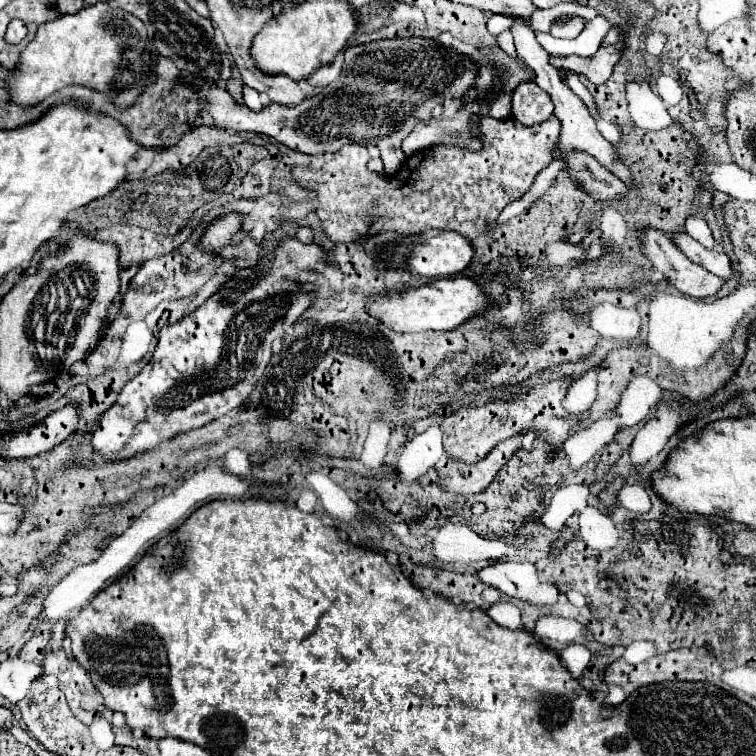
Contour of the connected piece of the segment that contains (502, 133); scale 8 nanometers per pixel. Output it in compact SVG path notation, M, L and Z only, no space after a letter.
M480 117L478 123L478 139L482 141L480 151L466 151L458 147L448 147L444 143L432 145L430 149L416 151L408 157L402 167L392 173L370 173L366 169L368 151L364 145L344 145L340 151L332 153L322 169L310 167L292 167L290 179L298 183L302 189L310 189L316 193L316 215L320 219L320 227L332 243L352 243L360 239L376 237L378 233L394 231L400 235L424 235L428 231L456 231L468 239L480 237L502 213L502 209L520 199L534 183L538 171L548 167L552 161L552 147L556 147L560 137L560 121L550 117L540 125L526 127L516 119L496 121L492 117Z

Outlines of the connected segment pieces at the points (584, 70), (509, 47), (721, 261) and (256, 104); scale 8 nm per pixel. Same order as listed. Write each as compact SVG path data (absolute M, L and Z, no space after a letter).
M612 27L606 37L602 39L600 49L594 57L580 57L580 55L550 55L550 65L556 65L556 69L572 71L578 75L588 75L588 79L594 85L602 85L608 81L614 65L620 59L622 47L624 47L624 31L620 27Z
M506 29L506 31L503 31L501 34L497 36L497 42L499 47L506 52L510 57L513 59L516 59L516 62L520 67L527 67L527 64L518 57L514 45L514 40L511 34L511 31L509 29Z
M676 231L672 235L672 241L682 249L682 253L702 265L704 269L708 269L710 273L722 277L722 279L730 279L734 277L734 271L732 271L732 263L728 259L728 255L724 255L720 249L706 249L704 245L700 245L696 239L692 239L688 233L684 231Z
M242 85L242 99L244 99L244 103L246 103L250 109L262 109L262 101L260 101L258 91L254 91L254 89L248 87L248 85Z

